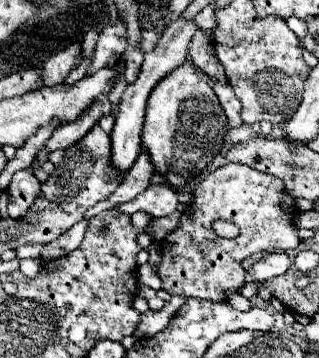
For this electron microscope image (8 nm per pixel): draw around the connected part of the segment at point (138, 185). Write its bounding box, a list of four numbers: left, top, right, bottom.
[85,150,155,220]

